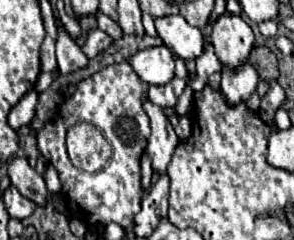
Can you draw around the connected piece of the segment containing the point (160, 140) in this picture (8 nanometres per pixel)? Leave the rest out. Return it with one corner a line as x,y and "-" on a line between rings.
149,99
143,103
149,119
151,119
151,137
149,137
149,145
147,145
147,155
151,159
151,165
155,169
155,173
163,175
171,155
179,143
169,119
165,117
163,109
159,105
153,105

